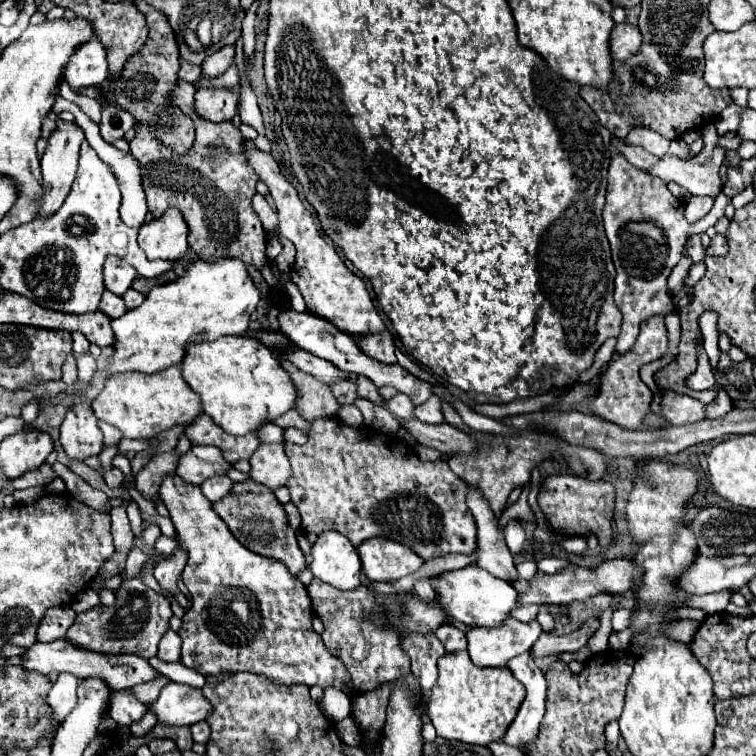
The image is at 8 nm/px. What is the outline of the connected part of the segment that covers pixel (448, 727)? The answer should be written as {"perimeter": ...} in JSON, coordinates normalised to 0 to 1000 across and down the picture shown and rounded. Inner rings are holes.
{"perimeter":[[[618,861],[589,864],[581,872],[578,882],[581,882],[581,898],[578,898],[578,906],[570,911],[570,922],[567,922],[567,933],[565,933],[565,946],[578,964],[578,972],[597,978],[597,980],[615,980],[615,983],[626,983],[626,985],[647,985],[652,980],[663,980],[671,962],[681,951],[687,933],[694,925],[694,909],[679,896],[676,885],[673,882],[636,885],[623,877]]]}

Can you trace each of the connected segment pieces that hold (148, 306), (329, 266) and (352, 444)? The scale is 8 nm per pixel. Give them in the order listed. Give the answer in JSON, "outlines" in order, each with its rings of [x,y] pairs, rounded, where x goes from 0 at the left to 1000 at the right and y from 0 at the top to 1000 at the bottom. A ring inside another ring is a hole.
{"outlines":[[[[261,343],[234,372],[202,380],[187,406],[147,422],[152,464],[142,475],[139,493],[142,499],[165,491],[208,493],[226,483],[237,483],[247,454],[263,448],[269,440],[271,448],[287,448],[298,440],[324,443],[329,438],[329,417],[337,411],[340,401],[343,382],[319,345],[292,343],[276,348]]],[[[321,184],[321,200],[329,210],[332,224],[356,247],[356,255],[358,255],[364,271],[366,271],[366,282],[369,282],[366,306],[369,306],[369,311],[388,319],[388,324],[393,327],[393,343],[390,343],[390,351],[388,351],[393,361],[385,361],[385,372],[396,380],[398,390],[403,393],[406,406],[411,411],[417,411],[419,417],[435,422],[451,438],[459,438],[464,443],[512,438],[509,427],[504,425],[504,419],[501,419],[501,414],[499,414],[499,409],[496,409],[496,403],[493,403],[493,398],[491,398],[491,393],[483,382],[483,374],[467,358],[459,356],[454,343],[446,337],[443,327],[430,321],[419,298],[414,295],[411,282],[398,269],[388,245],[374,234],[374,229],[372,229],[366,213],[361,210],[361,205],[340,197],[340,192],[332,184]]],[[[451,554],[414,557],[409,583],[403,589],[377,586],[377,599],[388,618],[380,647],[385,652],[385,663],[398,679],[398,700],[403,705],[427,708],[433,702],[446,702],[470,724],[485,713],[509,710],[538,721],[560,742],[591,731],[623,734],[628,729],[631,700],[626,694],[626,681],[615,668],[615,639],[589,610],[557,610],[533,583],[501,575],[485,565],[464,567]]]]}

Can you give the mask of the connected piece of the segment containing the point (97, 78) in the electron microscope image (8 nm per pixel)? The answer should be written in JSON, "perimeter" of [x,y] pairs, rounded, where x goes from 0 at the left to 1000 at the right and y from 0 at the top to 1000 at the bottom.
{"perimeter":[[[128,46],[99,62],[86,89],[86,104],[94,118],[128,115],[144,102],[142,62]]]}

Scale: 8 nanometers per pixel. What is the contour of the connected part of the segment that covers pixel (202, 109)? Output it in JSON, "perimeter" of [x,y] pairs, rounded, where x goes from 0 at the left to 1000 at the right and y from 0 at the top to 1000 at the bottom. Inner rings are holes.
{"perimeter":[[[261,118],[258,123],[258,147],[276,160],[308,157],[313,149],[316,128],[303,118]]]}

